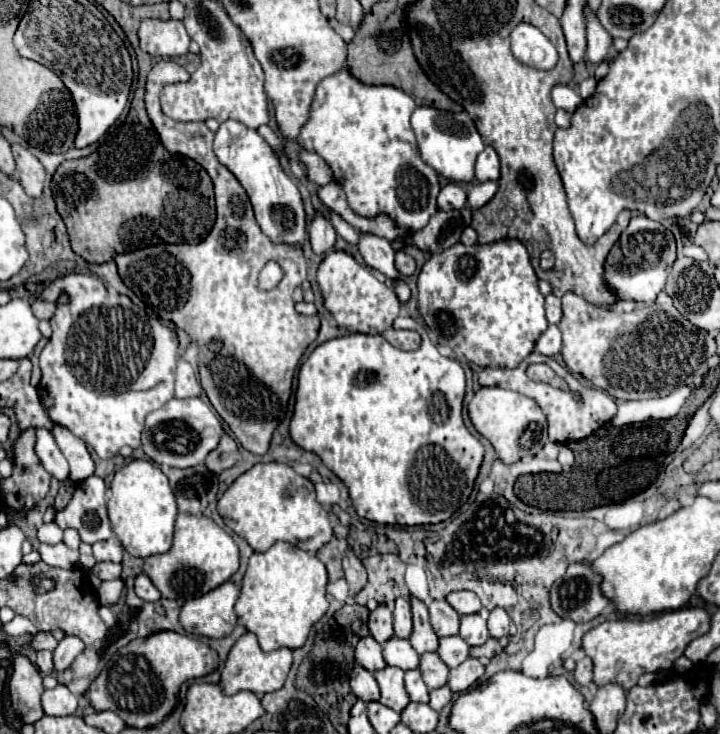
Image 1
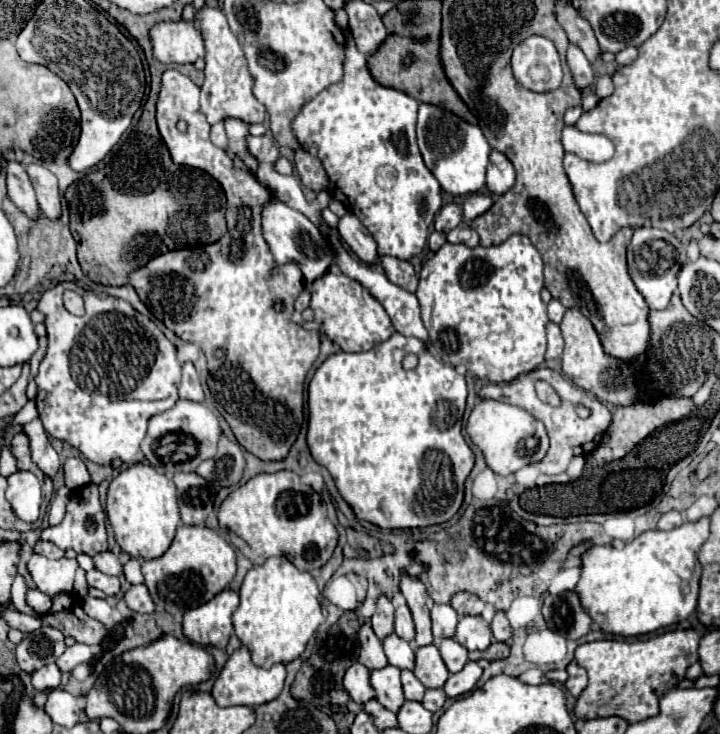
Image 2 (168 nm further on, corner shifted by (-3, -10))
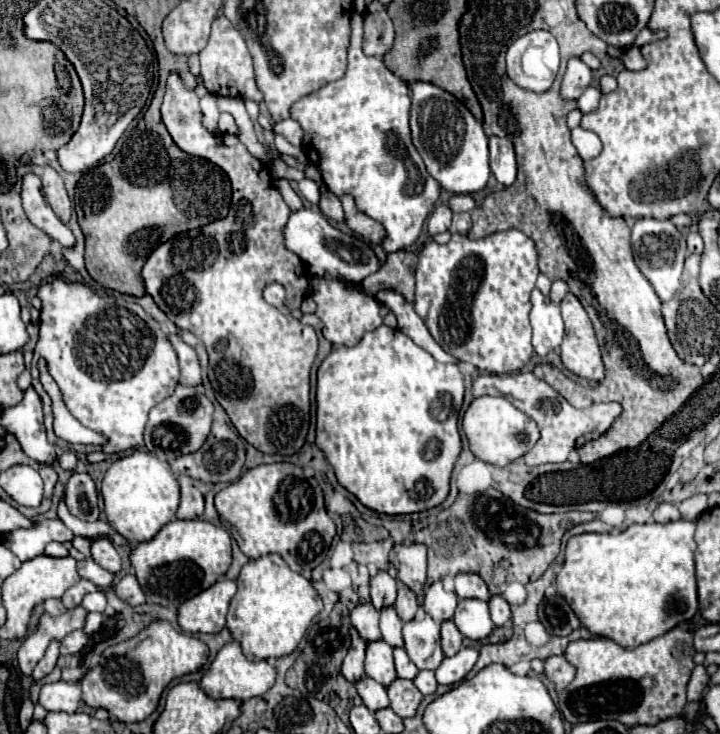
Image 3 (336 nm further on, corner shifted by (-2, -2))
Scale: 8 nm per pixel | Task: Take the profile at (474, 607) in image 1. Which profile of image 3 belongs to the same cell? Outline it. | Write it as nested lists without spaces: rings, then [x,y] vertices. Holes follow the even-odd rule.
[[[474,573],[456,575],[456,595],[458,599],[482,599],[482,601],[490,599],[486,583]]]

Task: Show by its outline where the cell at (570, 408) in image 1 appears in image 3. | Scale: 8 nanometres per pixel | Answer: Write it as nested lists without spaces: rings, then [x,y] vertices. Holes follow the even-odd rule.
[[[532,371],[512,375],[480,375],[474,381],[474,397],[482,395],[504,395],[514,407],[518,407],[538,423],[540,441],[534,445],[532,451],[524,455],[528,465],[566,461],[572,449],[578,449],[592,439],[598,439],[602,433],[610,429],[614,419],[622,413],[622,407],[618,403],[592,403],[586,409],[576,409],[562,395],[558,395],[548,383],[538,379]]]

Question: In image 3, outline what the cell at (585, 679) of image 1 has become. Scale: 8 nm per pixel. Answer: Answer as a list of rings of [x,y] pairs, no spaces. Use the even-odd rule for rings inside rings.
[[[560,655],[560,657],[548,657],[544,661],[544,665],[546,665],[544,673],[556,685],[556,691],[566,689],[574,681],[574,675],[576,675],[574,665],[568,663],[568,659],[564,655]]]

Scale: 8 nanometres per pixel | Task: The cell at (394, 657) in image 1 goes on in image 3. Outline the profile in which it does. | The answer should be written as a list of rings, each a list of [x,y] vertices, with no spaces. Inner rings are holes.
[[[388,607],[388,609],[380,611],[380,631],[382,631],[382,639],[388,645],[392,645],[392,647],[404,647],[402,627],[404,627],[404,621],[396,615],[394,607]]]

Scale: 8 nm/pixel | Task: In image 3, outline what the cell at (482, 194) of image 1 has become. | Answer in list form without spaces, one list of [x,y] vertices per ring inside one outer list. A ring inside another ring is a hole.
[[[452,195],[450,199],[450,209],[454,213],[460,213],[460,211],[472,211],[476,207],[476,201],[472,195]]]

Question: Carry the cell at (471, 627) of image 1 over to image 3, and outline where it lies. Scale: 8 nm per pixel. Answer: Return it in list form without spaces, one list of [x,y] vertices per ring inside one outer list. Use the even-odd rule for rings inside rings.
[[[480,599],[458,601],[454,623],[464,637],[474,639],[474,641],[486,639],[494,629],[494,623],[488,613],[488,603]]]

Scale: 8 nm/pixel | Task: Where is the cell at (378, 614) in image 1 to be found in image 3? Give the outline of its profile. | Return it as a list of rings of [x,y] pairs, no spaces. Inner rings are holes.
[[[378,571],[378,575],[370,581],[370,595],[372,605],[380,611],[386,607],[392,607],[396,601],[396,581],[390,573]]]

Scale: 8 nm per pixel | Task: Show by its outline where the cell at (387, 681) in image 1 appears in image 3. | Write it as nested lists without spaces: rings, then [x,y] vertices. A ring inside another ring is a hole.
[[[384,641],[368,643],[368,649],[366,649],[366,675],[382,683],[386,689],[390,687],[390,683],[394,683],[394,679],[398,679],[392,651],[394,649]]]

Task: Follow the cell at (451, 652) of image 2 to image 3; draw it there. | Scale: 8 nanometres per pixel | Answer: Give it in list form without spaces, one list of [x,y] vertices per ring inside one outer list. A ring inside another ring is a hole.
[[[454,621],[442,623],[442,649],[446,657],[454,657],[462,649],[462,633],[454,625]]]

